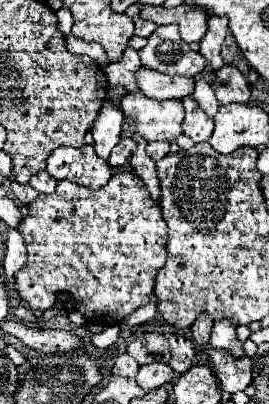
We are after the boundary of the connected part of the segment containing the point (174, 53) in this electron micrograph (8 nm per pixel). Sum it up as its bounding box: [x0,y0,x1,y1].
[139,24,207,78]

